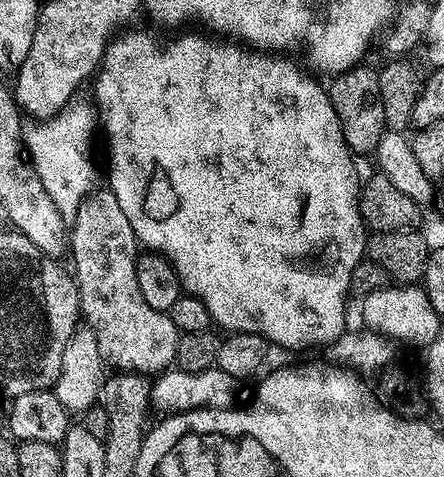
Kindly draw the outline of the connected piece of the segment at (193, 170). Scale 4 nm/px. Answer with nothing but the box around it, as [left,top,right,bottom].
[94,33,366,346]

